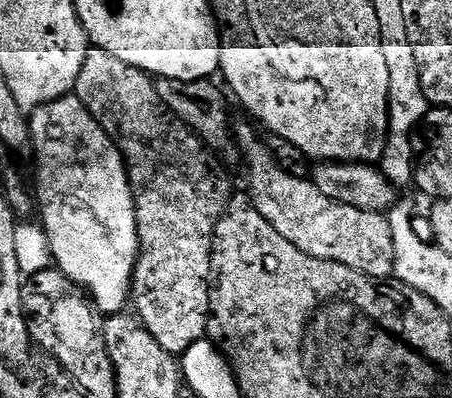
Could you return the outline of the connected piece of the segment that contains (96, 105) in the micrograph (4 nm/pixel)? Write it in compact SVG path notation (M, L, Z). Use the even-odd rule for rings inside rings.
M90 46L86 53L86 60L83 61L83 67L79 72L75 94L77 100L91 113L91 117L95 117L97 124L113 139L113 145L120 149L122 157L125 158L125 167L129 170L129 184L133 190L133 200L137 206L137 232L139 233L139 245L141 246L141 253L137 257L137 264L133 270L131 307L137 310L138 316L136 315L136 318L139 320L141 326L146 327L151 333L151 337L155 337L155 341L159 341L159 345L163 345L163 349L167 349L169 355L180 357L185 354L187 349L191 349L191 345L195 345L200 339L206 338L207 335L209 325L209 292L211 290L211 276L213 273L213 234L217 228L217 222L221 219L221 214L225 212L225 207L230 201L231 190L229 191L229 179L225 176L224 169L226 170L226 168L219 162L218 156L210 151L193 134L190 128L174 118L170 112L162 107L157 89L158 84L150 76L146 75L144 71L135 69L131 65L127 65L123 61L111 57L111 53L107 53L103 49Z

